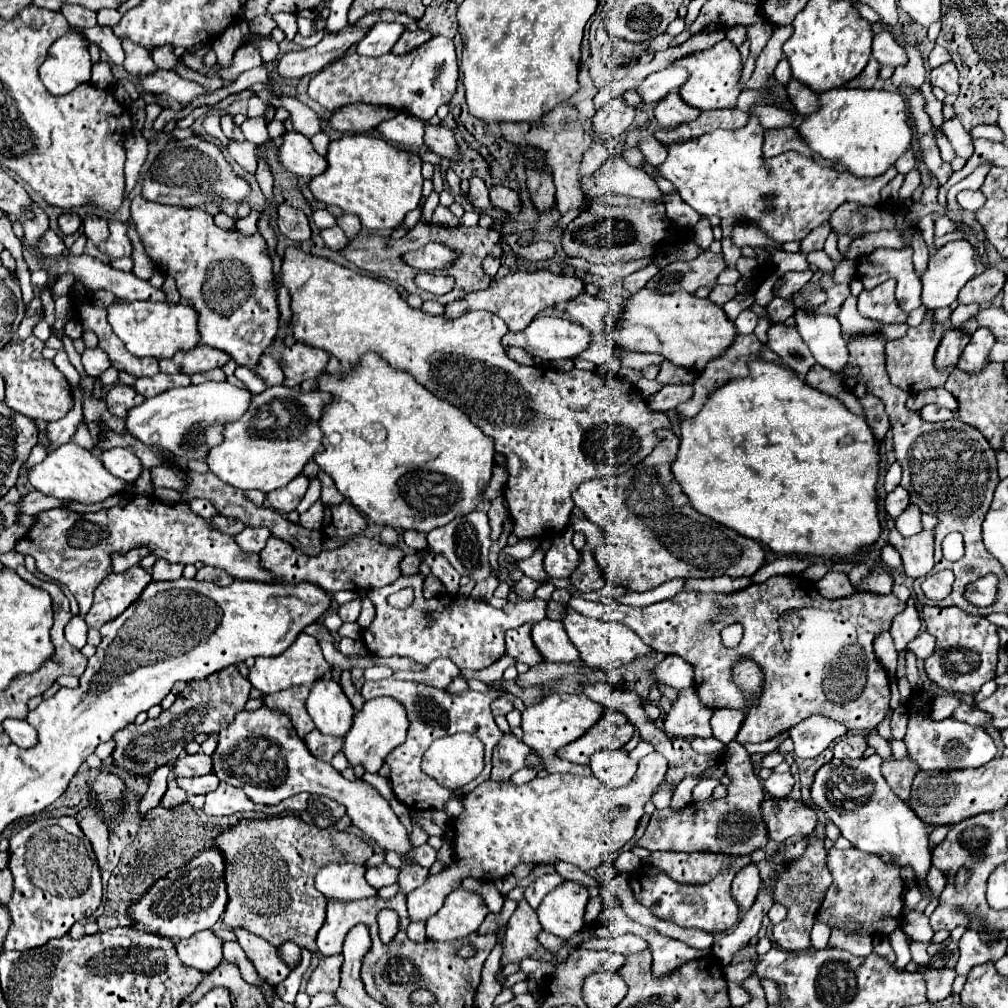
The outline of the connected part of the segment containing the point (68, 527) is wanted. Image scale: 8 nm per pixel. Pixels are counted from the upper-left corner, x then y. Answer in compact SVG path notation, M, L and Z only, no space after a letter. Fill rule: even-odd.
M138 495L126 507L102 509L102 511L96 511L96 513L74 513L70 509L42 511L42 513L34 515L32 527L26 531L26 535L22 539L18 539L18 543L16 543L14 549L32 555L36 559L36 565L38 565L38 569L42 573L46 573L54 581L64 583L72 591L72 595L78 599L78 603L80 603L80 615L84 617L88 613L88 609L92 607L92 599L94 599L96 587L112 571L112 559L110 559L110 555L112 553L126 553L126 551L130 551L134 547L140 547L140 545L148 547L156 557L162 557L168 563L188 565L188 563L202 561L204 565L212 565L212 567L224 569L234 579L262 581L262 583L278 583L280 581L268 569L260 567L260 555L256 555L256 553L248 555L248 553L240 551L240 547L236 545L236 541L230 535L220 535L216 529L212 529L208 519L202 519L202 517L194 515L188 509L188 503L170 507L170 505L160 503L154 495Z

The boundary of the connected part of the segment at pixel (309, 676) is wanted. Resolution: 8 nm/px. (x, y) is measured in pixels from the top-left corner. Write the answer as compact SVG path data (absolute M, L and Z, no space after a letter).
M300 633L298 639L278 657L256 657L256 665L250 669L248 681L252 683L252 687L260 689L264 695L268 693L278 693L278 691L286 691L288 687L296 687L296 685L314 685L316 681L320 681L326 671L330 673L332 667L324 659L320 643L316 637L308 635L308 633Z

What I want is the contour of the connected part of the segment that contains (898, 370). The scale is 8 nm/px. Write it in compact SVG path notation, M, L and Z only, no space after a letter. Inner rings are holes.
M928 311L926 313L926 319L918 325L918 327L910 327L908 333L902 337L902 339L894 339L894 341L888 341L886 343L886 369L890 373L890 383L908 391L908 393L918 393L918 391L926 391L926 389L934 389L934 387L942 387L952 371L952 367L948 367L948 371L936 371L934 369L934 351L942 339L942 333L944 329L940 325L934 325L932 323L932 313Z

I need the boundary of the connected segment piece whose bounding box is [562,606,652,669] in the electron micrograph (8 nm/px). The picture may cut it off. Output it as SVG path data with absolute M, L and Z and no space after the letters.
M570 606L566 609L566 615L564 615L564 621L562 623L564 623L566 631L568 631L570 641L580 651L582 661L586 665L592 665L592 667L616 669L620 665L630 663L632 659L636 659L636 657L646 655L646 653L652 651L630 627L626 627L622 623L608 623L608 621L600 621L600 619L592 619L592 617L580 615L578 611L570 609Z

